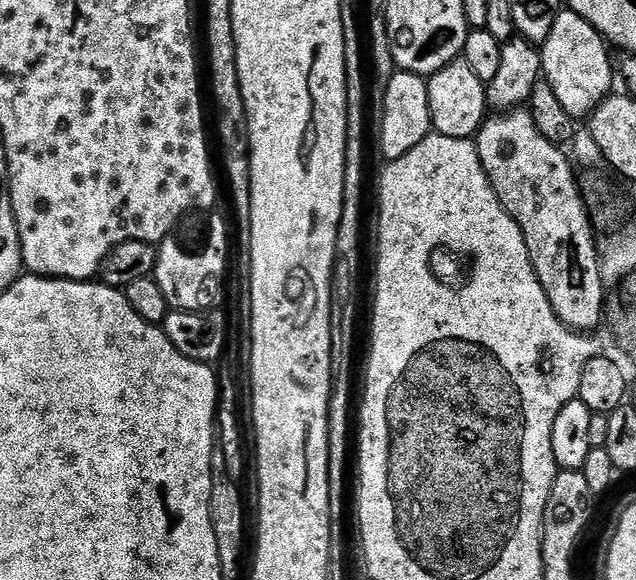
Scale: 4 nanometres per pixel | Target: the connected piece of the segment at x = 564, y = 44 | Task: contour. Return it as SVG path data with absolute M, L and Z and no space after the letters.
M569 10L560 11L558 18L554 18L554 27L540 48L544 67L542 76L570 116L591 116L592 111L613 91L612 56L608 50L608 41L585 18Z

